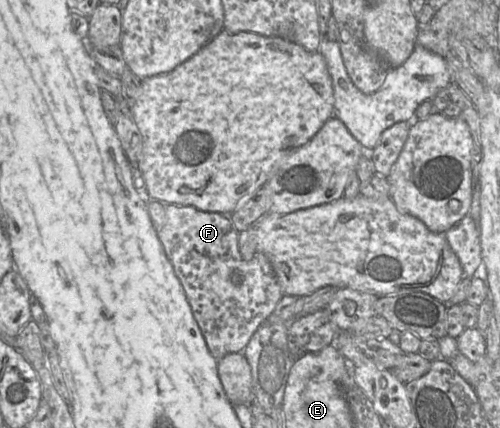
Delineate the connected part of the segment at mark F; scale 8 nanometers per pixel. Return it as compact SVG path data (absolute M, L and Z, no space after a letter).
M157 200L148 201L147 208L158 239L182 285L210 353L219 360L229 353L242 352L284 295L269 260L260 252L256 252L249 261L242 259L238 247L238 231L232 225L229 215Z

